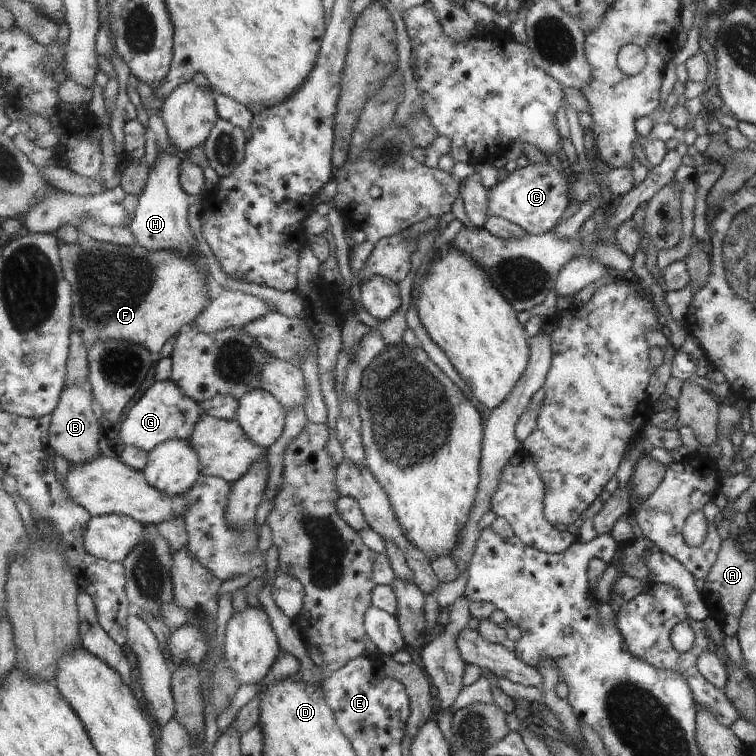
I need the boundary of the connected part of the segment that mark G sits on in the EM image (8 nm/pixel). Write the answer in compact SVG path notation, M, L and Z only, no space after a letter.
M156 381L129 410L127 418L117 432L117 437L126 447L141 448L149 454L165 442L189 440L203 413L200 404L185 395L175 382Z

